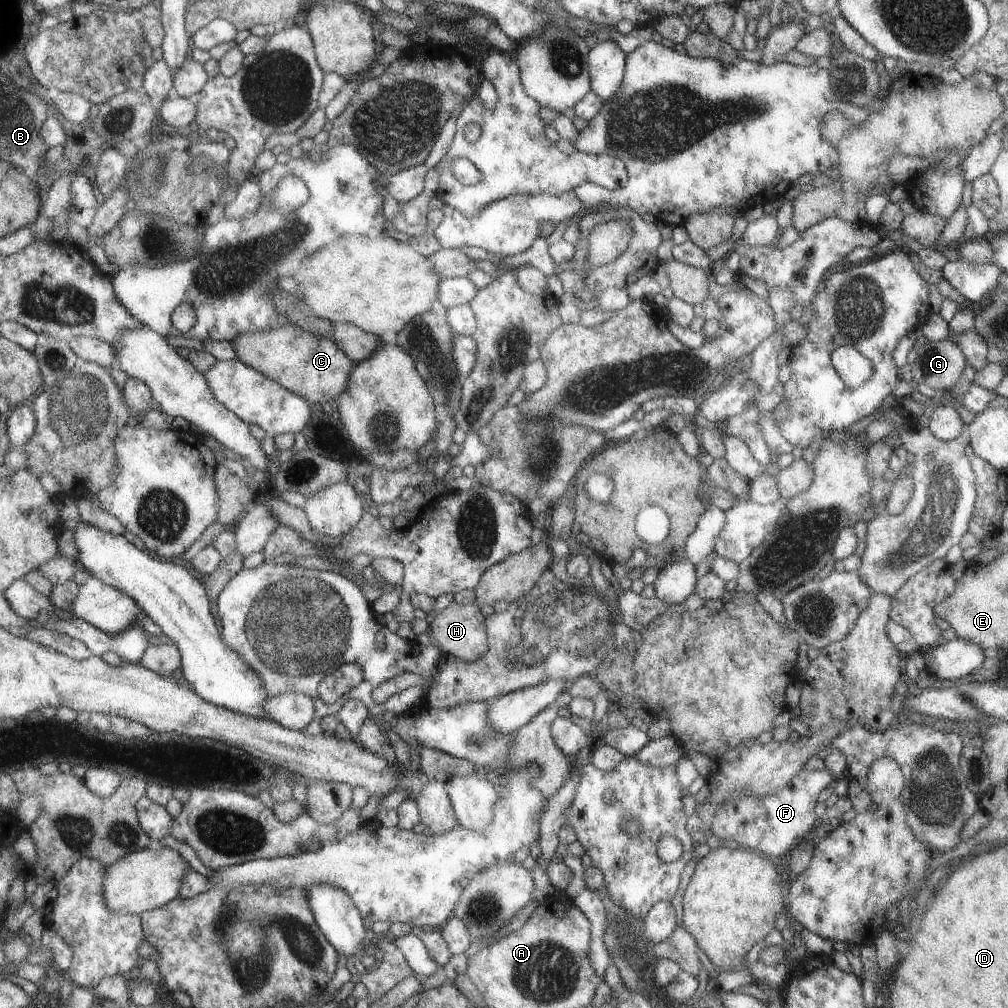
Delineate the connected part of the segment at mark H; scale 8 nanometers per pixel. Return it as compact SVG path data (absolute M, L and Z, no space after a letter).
M452 602L437 612L428 625L428 633L445 655L473 662L488 648L485 620L487 618L481 616L477 603Z

